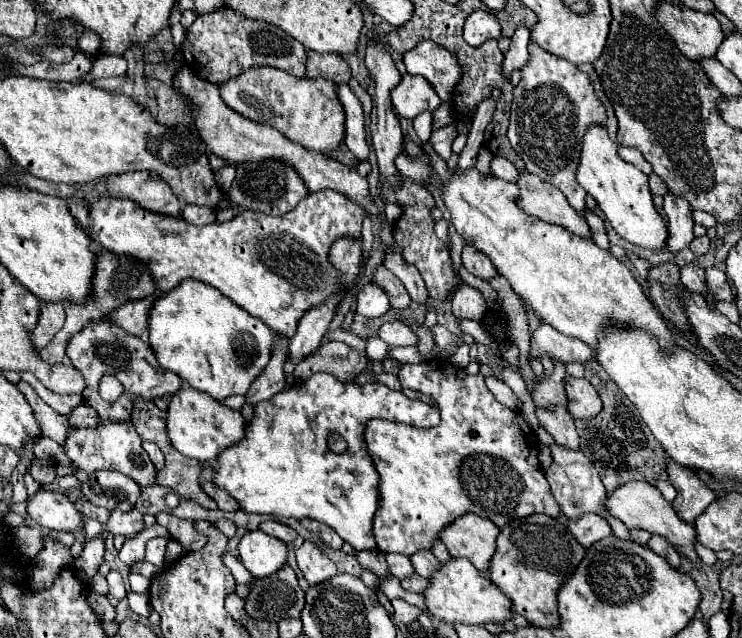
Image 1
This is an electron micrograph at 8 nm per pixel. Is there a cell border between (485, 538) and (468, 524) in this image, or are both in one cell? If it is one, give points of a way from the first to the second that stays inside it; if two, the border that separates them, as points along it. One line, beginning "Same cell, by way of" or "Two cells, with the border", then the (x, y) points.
Same cell, by way of (478, 531)

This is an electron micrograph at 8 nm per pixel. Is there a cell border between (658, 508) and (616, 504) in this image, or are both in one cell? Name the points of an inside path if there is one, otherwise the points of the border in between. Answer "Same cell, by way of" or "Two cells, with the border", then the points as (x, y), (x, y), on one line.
Same cell, by way of (648, 510)

